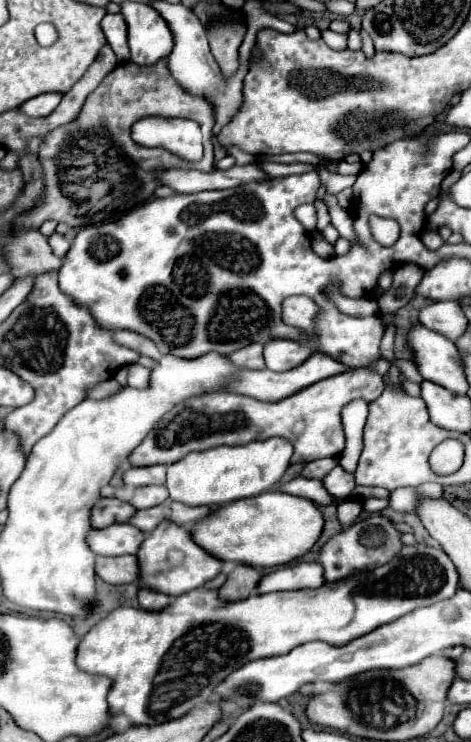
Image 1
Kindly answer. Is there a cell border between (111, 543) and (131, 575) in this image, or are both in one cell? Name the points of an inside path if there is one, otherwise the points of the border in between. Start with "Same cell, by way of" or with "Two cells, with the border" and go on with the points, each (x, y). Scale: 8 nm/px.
Two cells, with the border (96, 555), (108, 557), (136, 555)

